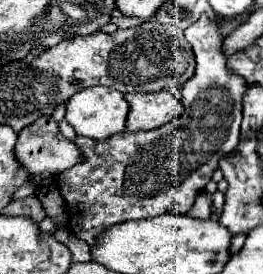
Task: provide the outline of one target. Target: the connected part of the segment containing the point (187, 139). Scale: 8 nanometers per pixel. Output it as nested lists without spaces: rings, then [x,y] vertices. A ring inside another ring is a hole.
[[[218,17],[216,21],[198,19],[198,21],[196,21],[196,25],[190,25],[190,27],[186,29],[186,41],[192,45],[192,51],[194,51],[194,55],[196,55],[196,73],[194,73],[194,77],[192,77],[192,79],[188,79],[188,81],[186,81],[186,85],[184,85],[184,89],[182,89],[184,113],[182,113],[180,117],[176,117],[174,121],[170,121],[168,125],[164,125],[164,129],[152,129],[152,131],[142,131],[142,133],[122,131],[122,133],[116,133],[116,135],[112,135],[112,137],[108,137],[108,139],[100,139],[100,141],[90,139],[90,137],[76,137],[76,139],[74,139],[76,147],[78,147],[78,149],[80,149],[80,153],[82,153],[82,161],[80,161],[80,163],[76,163],[76,165],[74,165],[74,167],[70,167],[70,169],[66,169],[66,171],[58,173],[58,175],[54,177],[54,185],[60,189],[60,193],[62,193],[64,201],[66,201],[68,215],[70,215],[70,231],[72,231],[78,239],[86,241],[88,245],[94,245],[96,237],[98,237],[98,235],[100,235],[106,227],[110,227],[110,225],[116,225],[116,223],[122,223],[122,221],[128,221],[128,219],[148,219],[148,217],[156,217],[156,215],[166,213],[168,209],[174,209],[176,213],[188,213],[188,211],[190,211],[190,207],[194,205],[194,199],[198,197],[198,193],[200,193],[200,191],[204,191],[206,183],[212,179],[212,173],[218,169],[218,159],[220,159],[222,155],[226,155],[226,153],[230,153],[230,151],[234,151],[234,149],[236,149],[238,139],[240,139],[240,121],[242,121],[242,93],[244,93],[244,89],[246,89],[246,83],[244,83],[244,79],[242,79],[242,77],[232,75],[232,73],[228,73],[228,71],[226,71],[226,59],[224,59],[224,55],[222,55],[222,51],[220,51],[222,37],[220,37],[220,33],[218,33],[218,21],[220,21],[220,17]]]

